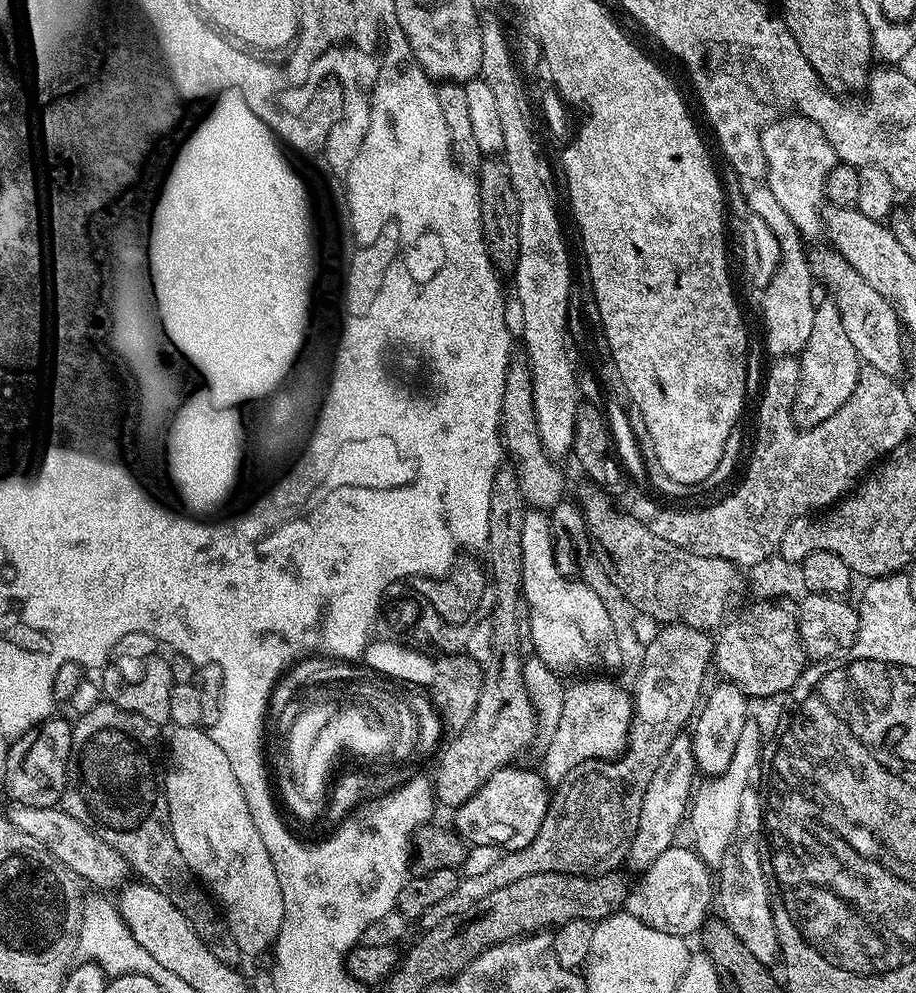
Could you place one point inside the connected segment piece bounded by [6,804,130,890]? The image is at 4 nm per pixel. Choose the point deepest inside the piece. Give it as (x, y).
(76, 845)

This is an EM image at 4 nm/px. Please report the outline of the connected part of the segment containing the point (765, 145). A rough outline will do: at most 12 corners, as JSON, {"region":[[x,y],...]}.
{"region":[[813,120],[760,133],[766,187],[805,241],[824,232],[838,162]]}

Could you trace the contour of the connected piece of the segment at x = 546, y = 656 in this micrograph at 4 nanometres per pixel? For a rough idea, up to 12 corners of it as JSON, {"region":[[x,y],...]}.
{"region":[[524,517],[530,642],[551,672],[621,659],[591,585],[558,572],[549,517]]}

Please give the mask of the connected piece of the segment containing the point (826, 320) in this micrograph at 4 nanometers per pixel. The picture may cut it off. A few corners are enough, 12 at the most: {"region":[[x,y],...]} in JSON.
{"region":[[835,300],[816,304],[791,407],[801,429],[854,394],[860,355]]}

